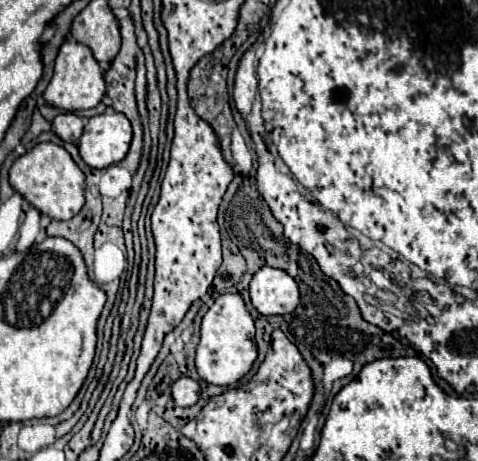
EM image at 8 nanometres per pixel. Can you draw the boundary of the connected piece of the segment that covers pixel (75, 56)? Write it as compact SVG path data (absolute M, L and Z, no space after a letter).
M65 39L55 57L53 77L43 93L43 99L51 107L57 107L63 111L83 111L83 109L97 107L103 95L105 95L103 71L99 67L99 63L93 59L89 47L85 47L83 43L75 43L73 39Z

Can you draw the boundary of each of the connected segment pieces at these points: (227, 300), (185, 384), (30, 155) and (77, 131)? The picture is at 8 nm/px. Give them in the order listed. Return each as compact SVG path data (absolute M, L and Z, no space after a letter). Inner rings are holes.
M219 295L201 321L201 337L195 351L195 369L199 377L213 385L233 385L251 369L255 359L255 323L241 295Z
M181 377L171 385L171 397L179 407L191 407L199 399L199 383L191 377Z
M39 143L21 155L9 169L9 185L37 211L51 219L67 221L77 215L85 203L85 175L71 155L55 143Z
M61 113L53 119L53 133L69 143L77 143L83 133L83 119L75 113Z

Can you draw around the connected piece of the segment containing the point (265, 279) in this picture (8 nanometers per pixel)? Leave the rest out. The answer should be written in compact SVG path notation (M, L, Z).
M261 267L249 285L253 307L261 315L287 315L299 305L299 289L293 277L275 267Z

